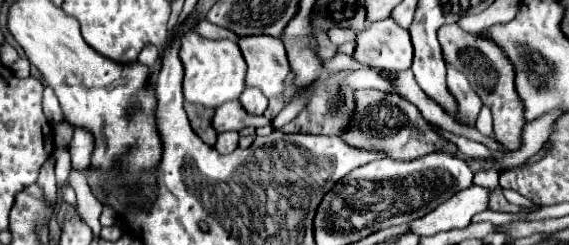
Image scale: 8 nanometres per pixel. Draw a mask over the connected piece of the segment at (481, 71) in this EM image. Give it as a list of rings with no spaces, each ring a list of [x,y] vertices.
[[[443,25],[439,29],[439,43],[443,47],[443,59],[447,65],[457,67],[463,71],[475,89],[475,93],[483,99],[483,105],[491,109],[493,115],[493,137],[499,145],[505,149],[513,151],[521,145],[521,127],[525,125],[521,107],[523,103],[519,101],[519,95],[515,93],[515,83],[513,83],[513,69],[507,57],[503,57],[503,51],[497,49],[497,45],[491,45],[487,39],[481,39],[479,35],[465,33],[457,25]]]

